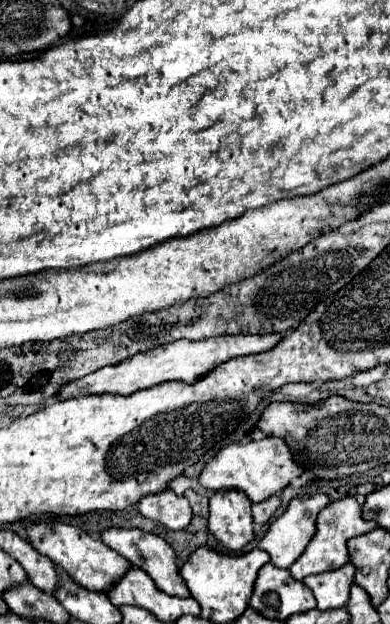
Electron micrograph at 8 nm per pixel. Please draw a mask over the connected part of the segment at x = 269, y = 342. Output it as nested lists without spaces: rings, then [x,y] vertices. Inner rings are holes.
[[[279,333],[271,335],[221,335],[221,337],[209,337],[203,341],[187,341],[179,339],[161,347],[155,347],[151,351],[133,355],[125,359],[123,363],[111,365],[111,367],[101,367],[99,371],[85,375],[73,383],[67,383],[61,387],[61,397],[77,397],[77,395],[91,395],[91,393],[117,393],[117,395],[131,395],[135,391],[167,383],[167,381],[185,381],[193,383],[199,377],[211,373],[215,367],[227,363],[229,359],[235,357],[245,357],[245,355],[255,355],[255,353],[265,353],[277,345],[283,337]]]

